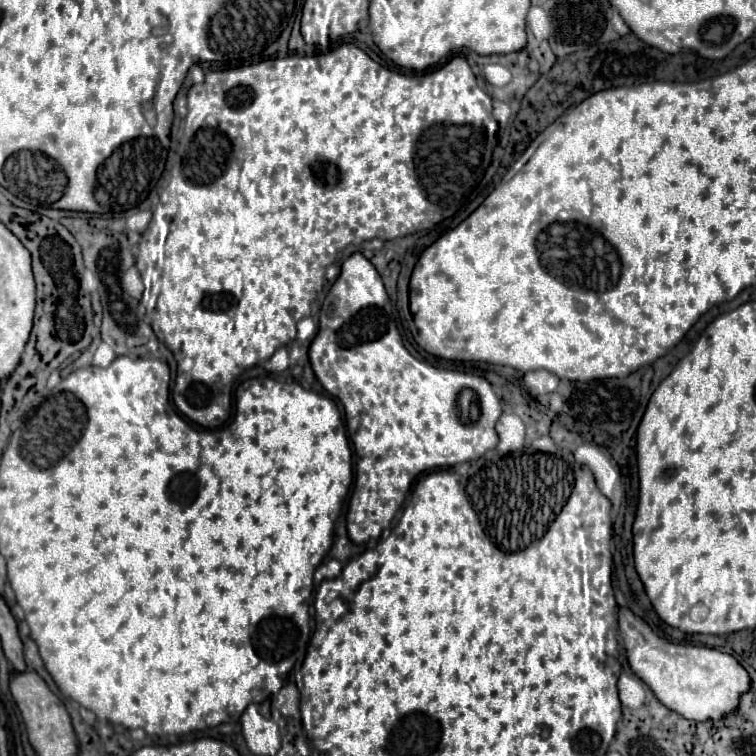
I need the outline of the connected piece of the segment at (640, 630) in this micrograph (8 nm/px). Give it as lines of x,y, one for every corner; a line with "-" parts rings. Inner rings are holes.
619,608
619,632
631,670
667,708
689,720
721,720
727,712
737,708
739,696
749,690
747,670
733,656
707,646
687,646
663,640
647,622
639,626
639,618
629,608

